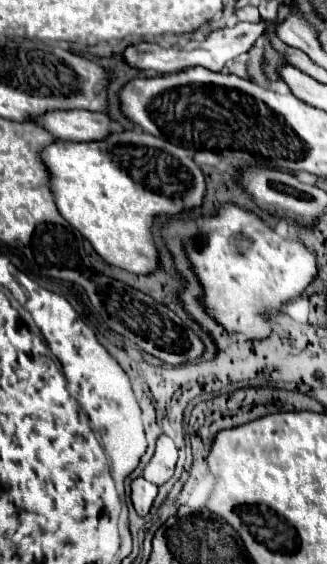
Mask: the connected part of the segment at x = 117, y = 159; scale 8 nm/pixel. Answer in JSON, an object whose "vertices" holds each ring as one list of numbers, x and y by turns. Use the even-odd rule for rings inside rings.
{"vertices":[[131,130,111,134,101,142,55,142,43,150,43,160,51,172,51,186,55,204,61,216,77,228,95,248,95,252,111,266,133,274,151,274,157,270,159,252,153,242,153,222,157,216,175,216,191,208,203,206,205,176,195,164,187,148,175,146,151,134,137,134]]}

